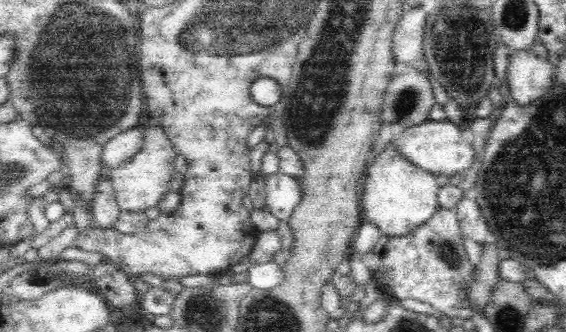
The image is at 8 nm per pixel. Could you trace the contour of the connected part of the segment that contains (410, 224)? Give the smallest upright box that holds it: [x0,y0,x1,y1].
[362,144,439,236]

